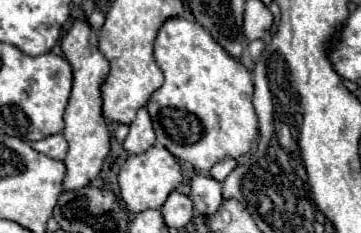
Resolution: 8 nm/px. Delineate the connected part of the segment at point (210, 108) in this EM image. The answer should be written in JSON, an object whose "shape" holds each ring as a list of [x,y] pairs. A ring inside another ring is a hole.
{"shape":[[[168,19],[162,27],[160,27],[160,31],[158,31],[158,37],[156,37],[156,45],[154,45],[154,57],[156,57],[156,63],[158,63],[158,67],[162,69],[162,73],[164,73],[164,85],[160,87],[160,89],[156,89],[154,93],[152,93],[152,97],[148,99],[148,111],[150,111],[150,117],[152,117],[152,123],[154,123],[154,127],[156,127],[156,139],[172,153],[172,155],[176,155],[180,161],[188,161],[188,163],[192,163],[194,165],[194,169],[196,171],[200,171],[200,173],[208,173],[218,161],[222,161],[222,159],[238,159],[238,157],[242,157],[242,155],[246,155],[250,149],[252,149],[252,145],[258,141],[258,137],[260,137],[260,129],[258,129],[258,115],[256,115],[256,111],[254,111],[254,107],[252,107],[252,91],[254,91],[254,87],[252,87],[252,75],[250,75],[250,71],[238,61],[238,59],[234,59],[232,55],[228,55],[226,51],[224,51],[224,47],[216,41],[216,39],[212,39],[212,35],[202,27],[202,25],[198,25],[198,23],[194,23],[194,21],[188,21],[188,19]]]}

